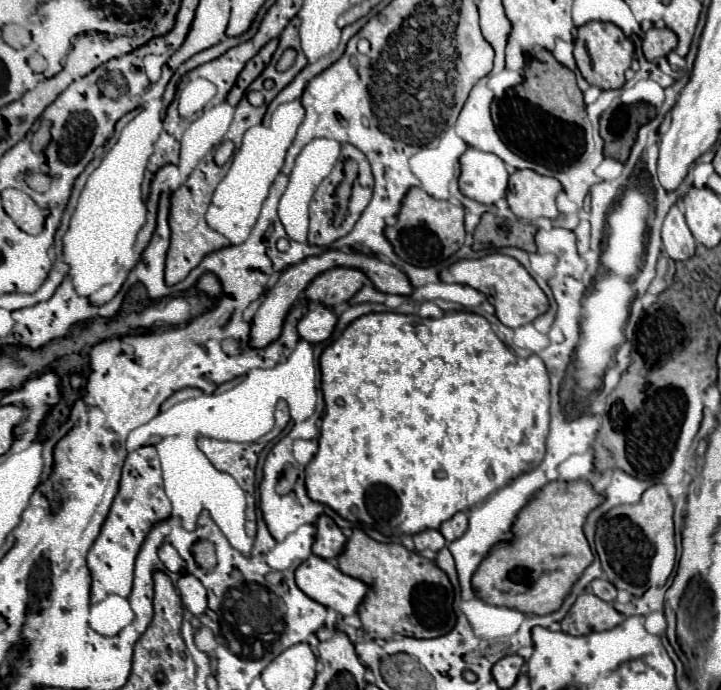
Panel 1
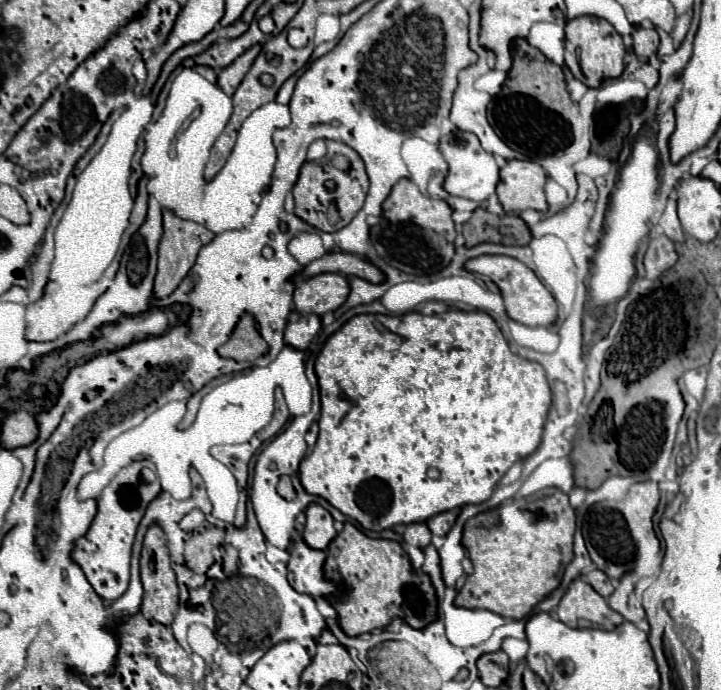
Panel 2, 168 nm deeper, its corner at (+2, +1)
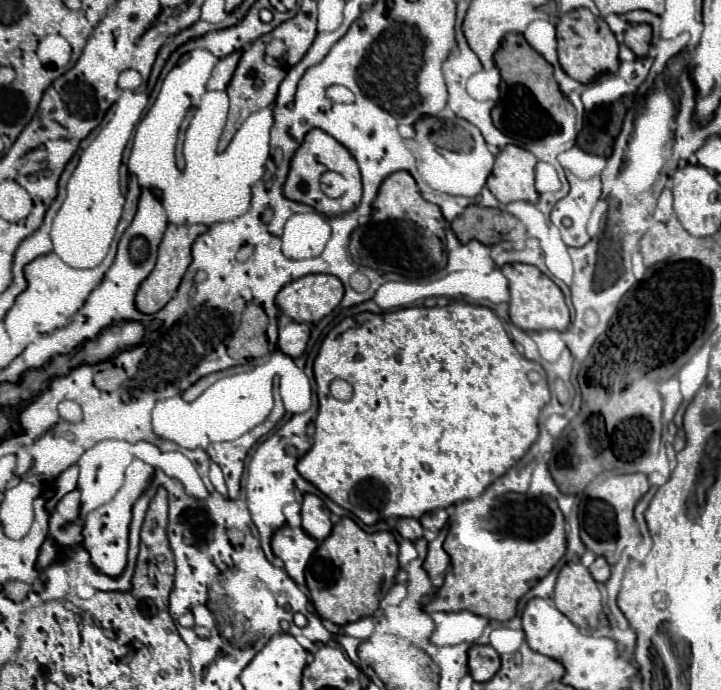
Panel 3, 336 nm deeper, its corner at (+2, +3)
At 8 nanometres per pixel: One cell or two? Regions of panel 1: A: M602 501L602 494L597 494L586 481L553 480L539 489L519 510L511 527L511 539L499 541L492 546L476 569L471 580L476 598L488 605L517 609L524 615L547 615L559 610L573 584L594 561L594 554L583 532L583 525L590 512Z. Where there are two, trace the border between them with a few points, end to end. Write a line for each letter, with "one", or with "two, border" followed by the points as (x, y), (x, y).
A: one

